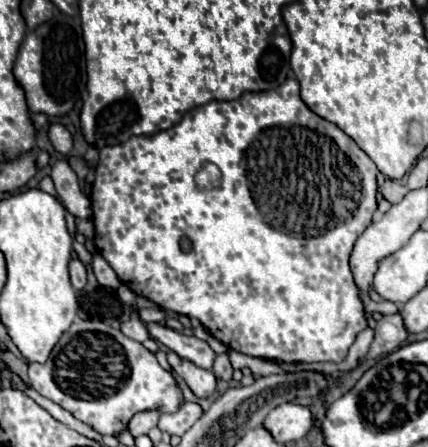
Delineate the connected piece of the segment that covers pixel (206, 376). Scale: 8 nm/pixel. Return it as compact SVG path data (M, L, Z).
M168 353L168 363L172 365L174 373L178 377L182 377L186 381L186 385L192 389L192 393L198 397L198 399L206 399L210 397L214 391L216 391L216 377L212 371L206 371L206 369L200 369L196 367L194 363L190 361L184 361L180 359L176 353Z

